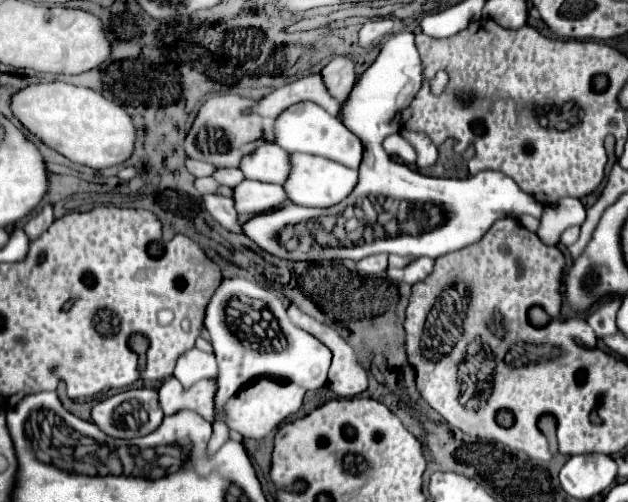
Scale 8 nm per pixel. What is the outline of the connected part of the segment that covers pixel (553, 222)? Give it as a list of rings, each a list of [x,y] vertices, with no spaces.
[[[564,197],[556,205],[550,205],[544,209],[536,235],[546,245],[558,245],[560,235],[568,227],[582,225],[584,219],[586,219],[586,207],[580,203],[580,199]]]

